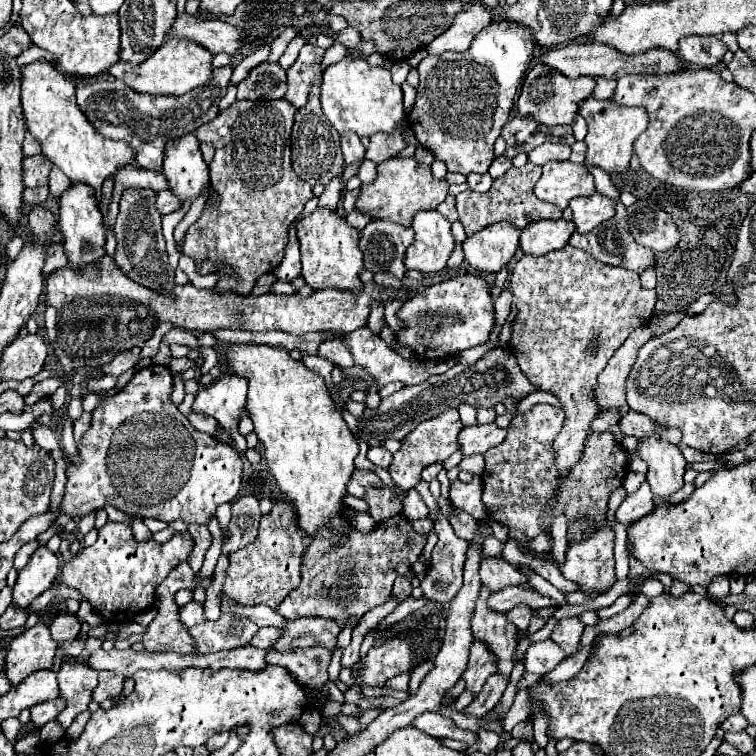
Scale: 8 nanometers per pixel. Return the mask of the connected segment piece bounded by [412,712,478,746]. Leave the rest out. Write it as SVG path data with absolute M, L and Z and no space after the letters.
M424 712L424 714L416 716L412 726L416 726L418 730L430 734L432 738L454 738L454 740L466 742L468 746L472 746L478 740L476 734L456 728L450 718L438 714L438 712Z

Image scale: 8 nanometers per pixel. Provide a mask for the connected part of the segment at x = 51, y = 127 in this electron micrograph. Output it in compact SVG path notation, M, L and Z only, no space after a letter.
M34 62L34 64L28 64L28 66L22 66L22 108L24 108L28 132L40 142L44 156L48 156L74 184L90 186L94 190L94 196L100 202L102 200L102 184L108 178L114 178L118 168L122 168L122 166L142 168L142 166L138 166L136 152L132 150L132 146L128 146L124 140L120 140L120 142L108 140L94 130L94 126L88 122L88 118L82 114L82 110L74 102L76 100L74 88L76 88L74 82L70 78L66 78L62 72L58 72L48 62Z

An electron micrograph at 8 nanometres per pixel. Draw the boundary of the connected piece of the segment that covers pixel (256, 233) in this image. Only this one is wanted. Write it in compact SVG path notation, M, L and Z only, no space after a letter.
M244 100L234 102L228 110L218 114L218 118L196 130L200 142L212 142L216 148L214 162L210 164L210 176L216 200L212 206L206 204L202 216L188 228L182 252L194 258L194 262L208 258L214 260L216 272L220 270L218 258L228 262L236 270L238 280L220 274L222 280L218 282L216 290L234 290L240 294L250 294L260 274L276 270L276 266L280 266L284 258L284 248L288 244L288 226L300 216L304 204L310 198L314 198L312 186L300 180L290 164L290 130L294 124L294 114L296 108L286 100L270 100L270 102Z

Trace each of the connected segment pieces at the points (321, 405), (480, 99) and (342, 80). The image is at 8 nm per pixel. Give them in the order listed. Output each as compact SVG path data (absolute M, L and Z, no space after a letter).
M232 342L226 348L226 364L228 372L242 376L248 380L250 390L248 390L248 416L254 422L254 432L258 434L262 446L264 446L264 456L266 462L288 502L294 504L296 516L300 522L300 528L314 538L320 534L322 538L330 540L332 544L342 544L344 538L340 534L332 534L324 524L328 524L334 516L344 516L342 506L344 506L344 496L346 496L346 482L350 480L354 472L354 458L358 456L358 442L352 436L350 428L346 426L342 414L336 410L334 400L324 384L324 378L314 374L302 360L294 360L288 350L268 346L268 344L256 344L256 342Z
M512 20L492 22L490 26L480 30L466 52L460 54L446 52L442 56L426 56L418 64L420 86L416 94L416 104L408 114L408 122L416 140L426 150L430 150L434 158L444 160L448 172L460 172L464 176L472 172L484 174L494 160L494 142L500 136L500 130L512 112L518 84L524 72L528 70L532 56L534 56L532 32L526 26L520 26Z
M350 54L324 70L320 102L326 118L340 134L356 132L358 136L372 136L376 132L392 132L404 118L402 88L392 82L390 70L370 66L366 58L352 58Z

